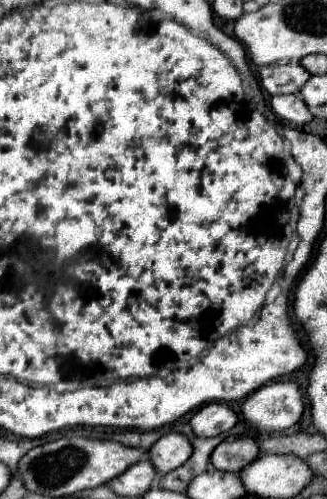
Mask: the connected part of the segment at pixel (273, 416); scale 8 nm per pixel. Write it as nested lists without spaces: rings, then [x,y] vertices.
[[[271,381],[245,399],[241,413],[261,433],[285,431],[301,419],[303,395],[291,381]]]

